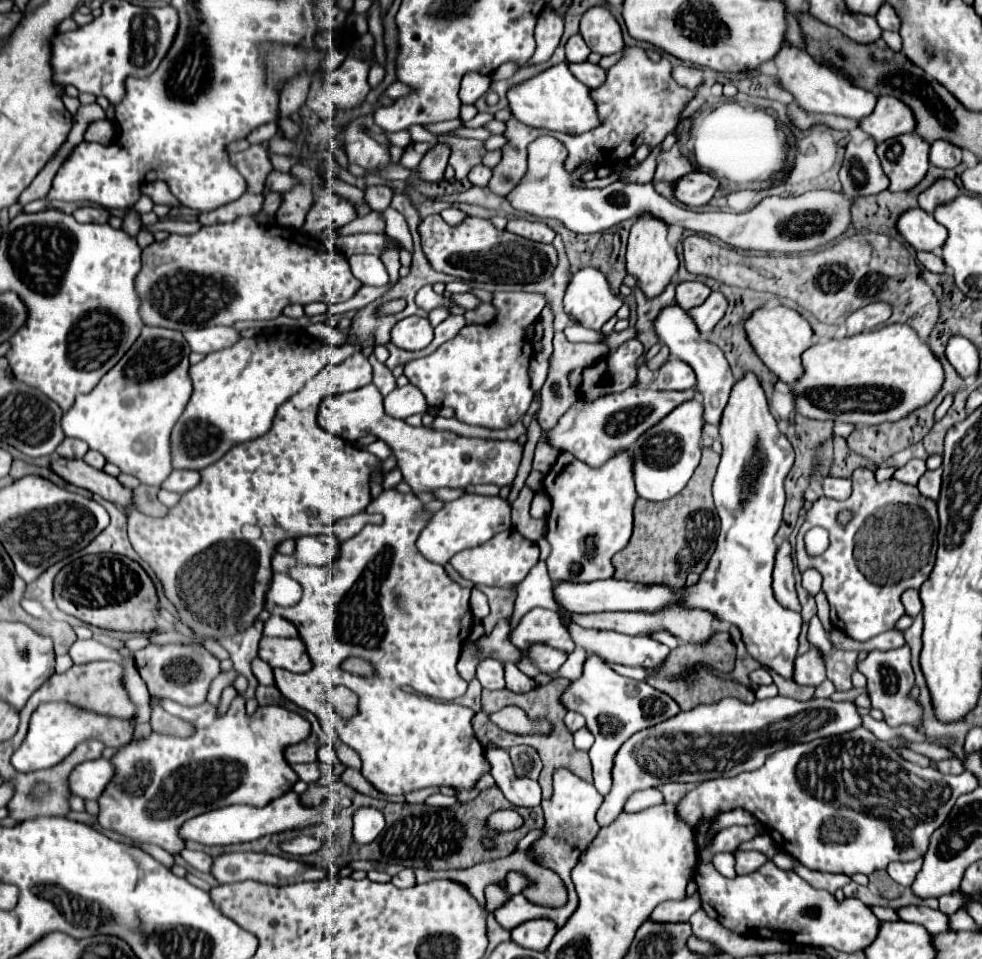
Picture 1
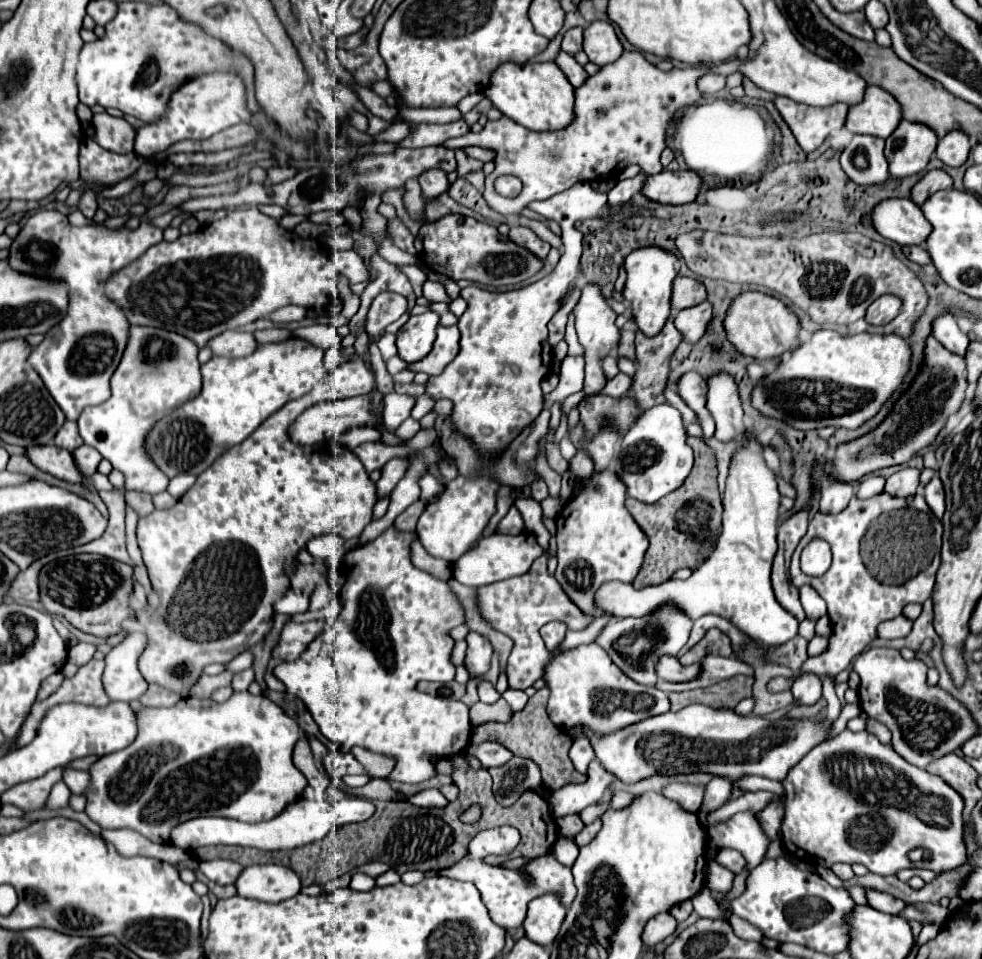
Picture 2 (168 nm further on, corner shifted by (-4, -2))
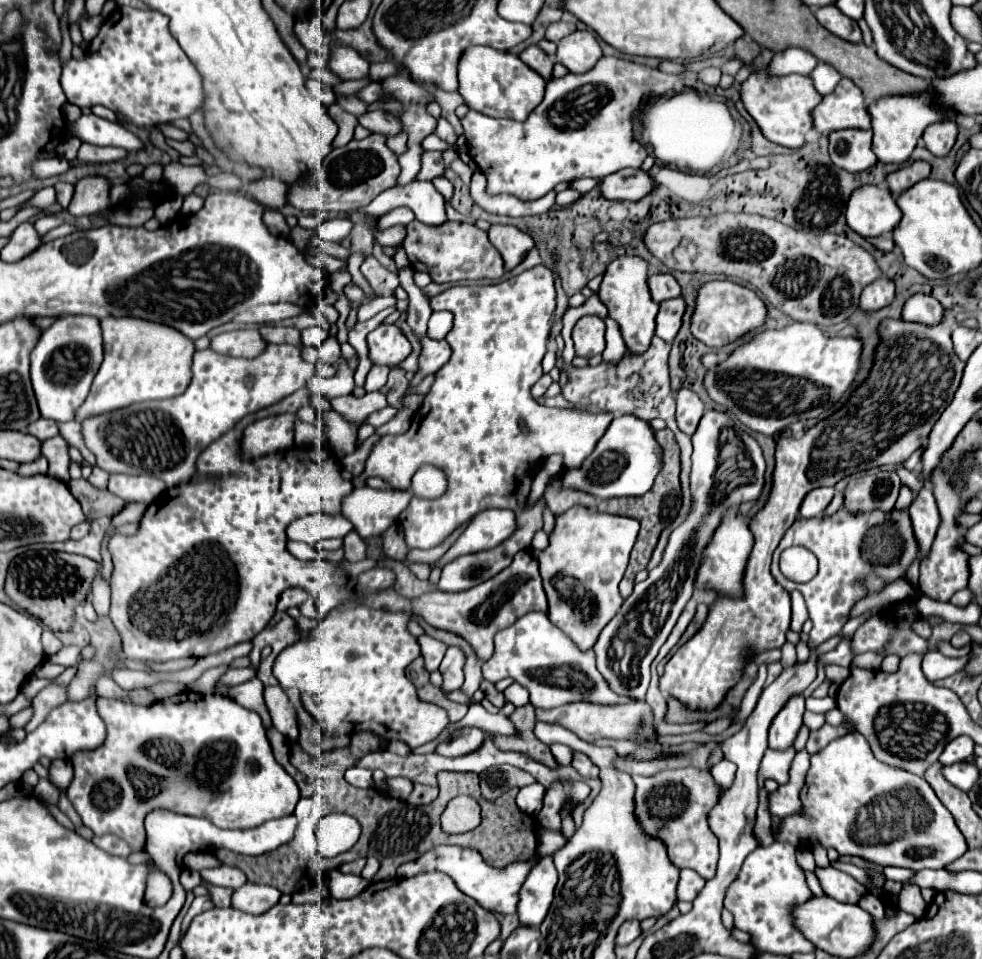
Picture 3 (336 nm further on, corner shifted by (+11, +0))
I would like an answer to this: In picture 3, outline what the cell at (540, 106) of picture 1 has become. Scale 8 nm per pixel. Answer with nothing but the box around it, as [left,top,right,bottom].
[458,46,546,122]

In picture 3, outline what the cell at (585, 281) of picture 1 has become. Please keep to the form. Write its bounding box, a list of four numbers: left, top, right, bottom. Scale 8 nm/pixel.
[572,314,606,358]

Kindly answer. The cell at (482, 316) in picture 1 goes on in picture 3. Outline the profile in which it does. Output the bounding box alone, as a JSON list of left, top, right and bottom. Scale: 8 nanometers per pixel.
[368,324,412,366]

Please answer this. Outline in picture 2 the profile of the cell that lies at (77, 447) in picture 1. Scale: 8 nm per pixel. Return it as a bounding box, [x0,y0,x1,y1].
[55,422,83,452]

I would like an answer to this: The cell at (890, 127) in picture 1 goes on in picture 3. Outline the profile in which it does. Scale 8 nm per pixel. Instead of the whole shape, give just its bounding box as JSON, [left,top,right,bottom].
[812,78,870,132]

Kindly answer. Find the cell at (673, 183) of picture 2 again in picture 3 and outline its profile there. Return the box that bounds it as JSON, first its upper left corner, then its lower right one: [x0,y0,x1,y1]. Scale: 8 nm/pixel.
[602,168,656,200]

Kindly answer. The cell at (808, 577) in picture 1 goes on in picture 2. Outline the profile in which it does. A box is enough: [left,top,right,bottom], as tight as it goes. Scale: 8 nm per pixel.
[799,586,827,620]

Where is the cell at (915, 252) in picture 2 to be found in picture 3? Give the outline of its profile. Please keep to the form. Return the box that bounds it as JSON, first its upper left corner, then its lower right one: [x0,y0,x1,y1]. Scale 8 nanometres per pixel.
[868,234,894,252]

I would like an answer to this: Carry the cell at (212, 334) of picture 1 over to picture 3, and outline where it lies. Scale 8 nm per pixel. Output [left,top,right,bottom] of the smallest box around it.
[210,330,266,358]

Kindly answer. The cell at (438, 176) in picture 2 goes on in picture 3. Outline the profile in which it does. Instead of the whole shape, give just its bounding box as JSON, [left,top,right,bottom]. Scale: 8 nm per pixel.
[364,180,446,226]

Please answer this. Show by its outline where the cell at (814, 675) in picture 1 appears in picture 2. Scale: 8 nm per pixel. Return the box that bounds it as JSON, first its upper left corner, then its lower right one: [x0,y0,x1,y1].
[791,674,821,706]

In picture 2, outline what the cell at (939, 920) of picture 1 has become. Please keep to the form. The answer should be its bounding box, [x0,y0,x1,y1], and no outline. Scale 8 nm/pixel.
[865,888,907,914]

